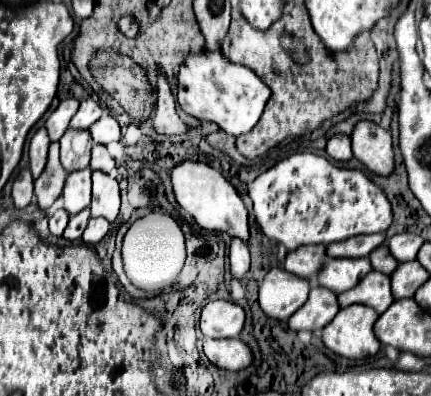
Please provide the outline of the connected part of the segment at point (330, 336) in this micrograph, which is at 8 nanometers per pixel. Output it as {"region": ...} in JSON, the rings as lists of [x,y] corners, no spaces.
{"region":[[[349,305],[323,329],[321,339],[327,349],[347,359],[365,359],[379,351],[379,341],[373,335],[377,313],[367,305]]]}

